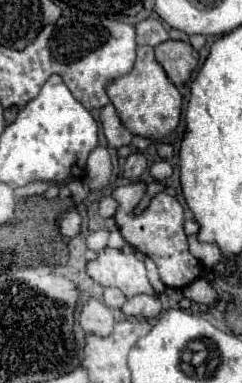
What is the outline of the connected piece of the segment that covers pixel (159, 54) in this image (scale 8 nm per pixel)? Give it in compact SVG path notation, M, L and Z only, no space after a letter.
M168 39L162 45L156 45L154 51L156 61L162 65L168 79L176 87L182 87L186 81L190 81L192 71L198 65L198 53L192 49L190 43Z

